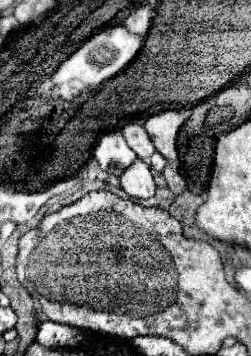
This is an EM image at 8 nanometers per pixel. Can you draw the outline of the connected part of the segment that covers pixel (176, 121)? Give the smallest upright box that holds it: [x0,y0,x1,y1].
[146,109,186,161]

